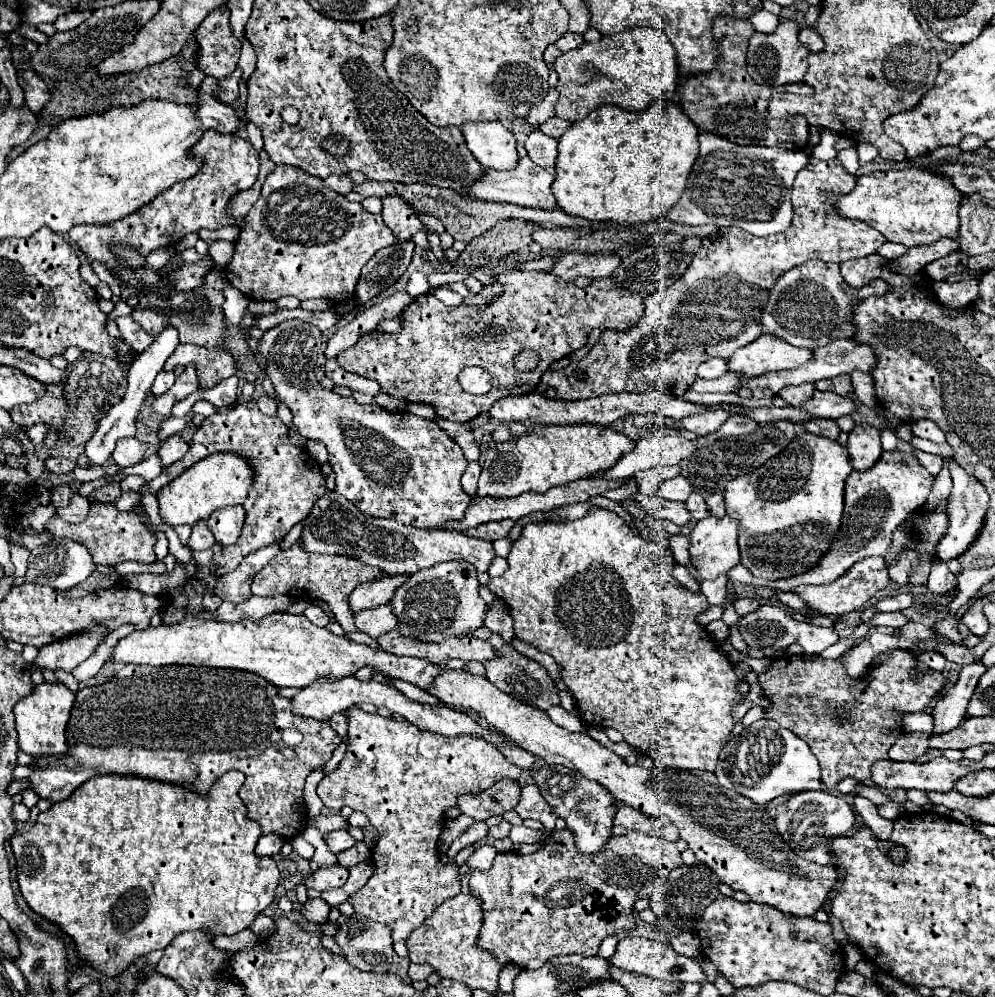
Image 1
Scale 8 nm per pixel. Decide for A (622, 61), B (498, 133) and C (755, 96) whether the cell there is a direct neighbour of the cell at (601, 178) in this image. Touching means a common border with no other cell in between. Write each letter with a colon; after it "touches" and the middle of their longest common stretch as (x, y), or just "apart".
A: touches (622, 107)
B: apart
C: touches (687, 115)

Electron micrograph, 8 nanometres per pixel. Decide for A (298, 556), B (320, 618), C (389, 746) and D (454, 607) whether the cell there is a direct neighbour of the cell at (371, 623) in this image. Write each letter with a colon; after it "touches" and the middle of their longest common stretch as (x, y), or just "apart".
A: touches (355, 623)
B: apart
C: apart
D: touches (395, 613)

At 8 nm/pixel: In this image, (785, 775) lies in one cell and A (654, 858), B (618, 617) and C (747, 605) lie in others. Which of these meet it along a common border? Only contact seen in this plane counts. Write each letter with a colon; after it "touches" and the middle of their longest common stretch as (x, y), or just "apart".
A: apart
B: touches (719, 755)
C: apart

